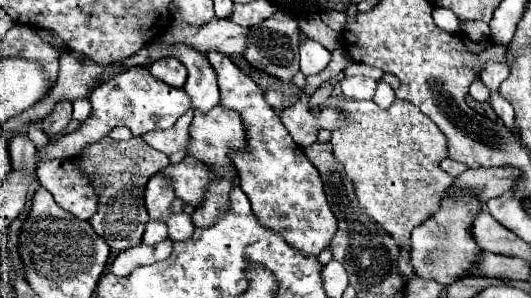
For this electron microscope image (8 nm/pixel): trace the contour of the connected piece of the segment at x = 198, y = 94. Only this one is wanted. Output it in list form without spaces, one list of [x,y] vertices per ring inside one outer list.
[[[161,41],[143,47],[139,53],[135,53],[133,57],[129,57],[125,63],[127,65],[137,65],[137,63],[149,63],[157,59],[166,57],[175,57],[179,59],[187,71],[189,71],[189,79],[185,83],[185,93],[189,95],[191,101],[191,109],[207,113],[211,107],[215,107],[219,103],[219,87],[217,87],[217,79],[215,79],[215,71],[209,65],[207,57],[183,47],[183,45],[173,45],[171,49],[157,49]]]

